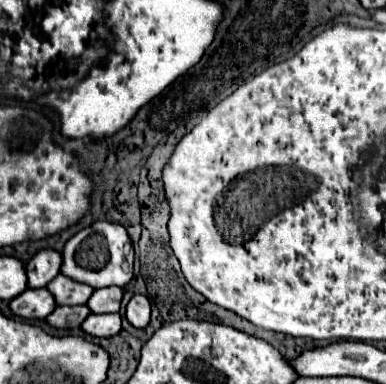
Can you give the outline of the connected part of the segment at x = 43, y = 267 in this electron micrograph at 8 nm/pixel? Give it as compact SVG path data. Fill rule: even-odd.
M46 248L34 254L34 258L26 264L26 274L28 274L28 286L30 288L42 288L46 286L62 266L62 254L58 250Z

